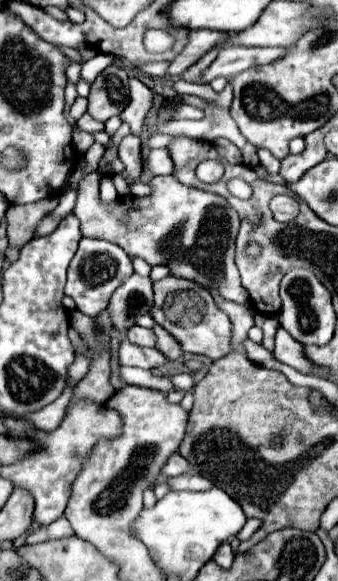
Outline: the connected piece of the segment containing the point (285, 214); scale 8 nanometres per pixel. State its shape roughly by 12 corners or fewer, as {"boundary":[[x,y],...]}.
{"boundary":[[275,196],[271,212],[279,222],[299,214],[299,202],[291,196]]}

